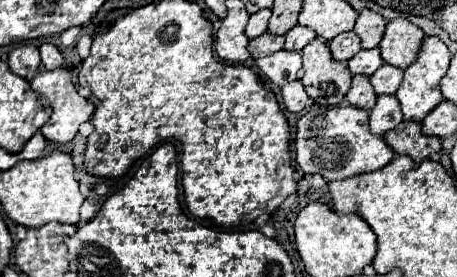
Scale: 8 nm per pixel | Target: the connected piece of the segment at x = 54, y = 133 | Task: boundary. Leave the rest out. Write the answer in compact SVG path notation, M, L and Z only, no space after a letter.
M60 66L60 70L38 70L36 72L36 78L32 78L30 86L32 86L32 90L40 92L42 98L44 98L44 102L52 108L50 120L40 128L42 136L46 140L50 140L50 142L58 142L58 144L70 142L76 136L78 126L82 122L90 120L90 116L94 112L94 104L90 100L86 100L84 96L78 94L78 90L76 90L76 86L72 82L72 74L64 66Z

